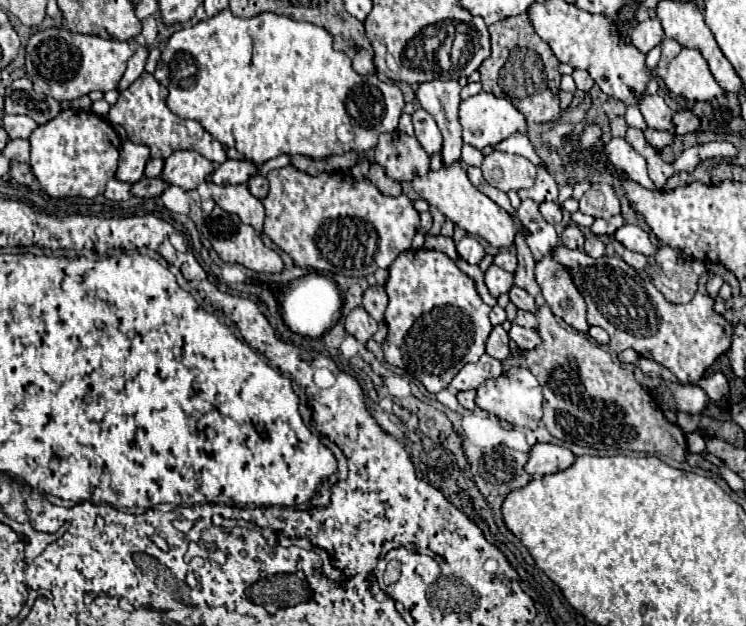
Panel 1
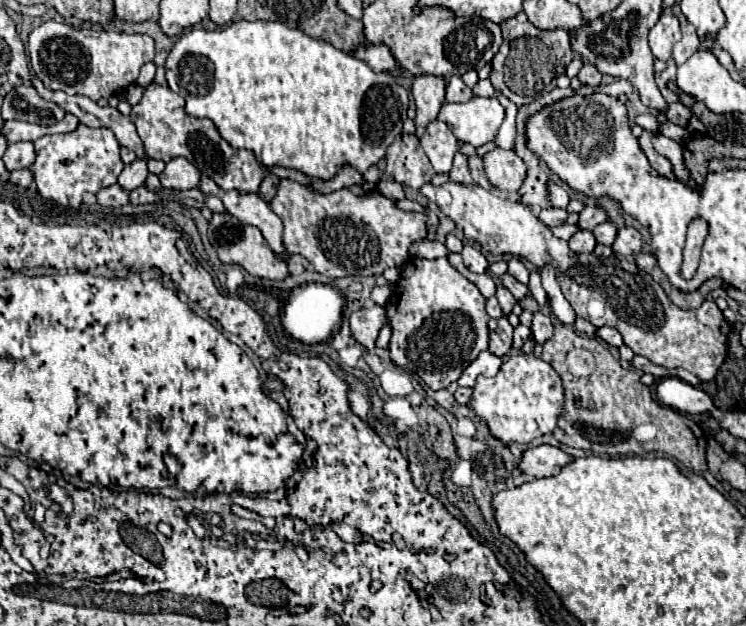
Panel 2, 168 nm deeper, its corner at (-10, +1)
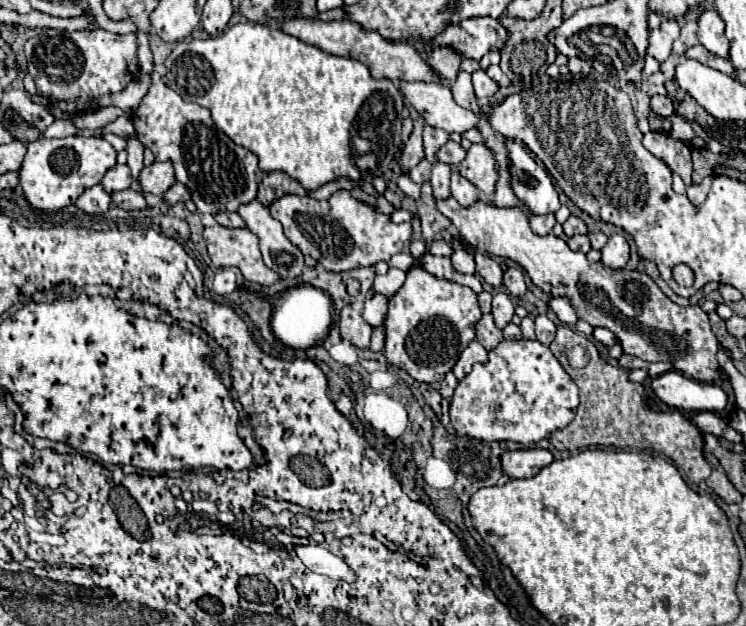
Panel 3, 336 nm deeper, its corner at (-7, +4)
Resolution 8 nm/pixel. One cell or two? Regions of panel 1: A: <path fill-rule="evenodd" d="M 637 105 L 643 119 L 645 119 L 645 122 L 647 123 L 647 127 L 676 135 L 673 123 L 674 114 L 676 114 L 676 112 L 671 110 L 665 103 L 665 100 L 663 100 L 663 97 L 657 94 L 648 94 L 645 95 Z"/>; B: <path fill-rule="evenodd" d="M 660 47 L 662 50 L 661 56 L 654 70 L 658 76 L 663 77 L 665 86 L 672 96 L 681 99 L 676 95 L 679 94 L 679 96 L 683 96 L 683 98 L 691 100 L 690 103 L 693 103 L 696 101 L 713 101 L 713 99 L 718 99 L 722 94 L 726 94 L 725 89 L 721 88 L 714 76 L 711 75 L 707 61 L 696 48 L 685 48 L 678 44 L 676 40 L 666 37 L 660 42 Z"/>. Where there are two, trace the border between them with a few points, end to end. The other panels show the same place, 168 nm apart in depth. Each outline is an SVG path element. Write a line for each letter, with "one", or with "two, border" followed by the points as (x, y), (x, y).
A: one
B: two, border (684, 47), (667, 65), (663, 77)

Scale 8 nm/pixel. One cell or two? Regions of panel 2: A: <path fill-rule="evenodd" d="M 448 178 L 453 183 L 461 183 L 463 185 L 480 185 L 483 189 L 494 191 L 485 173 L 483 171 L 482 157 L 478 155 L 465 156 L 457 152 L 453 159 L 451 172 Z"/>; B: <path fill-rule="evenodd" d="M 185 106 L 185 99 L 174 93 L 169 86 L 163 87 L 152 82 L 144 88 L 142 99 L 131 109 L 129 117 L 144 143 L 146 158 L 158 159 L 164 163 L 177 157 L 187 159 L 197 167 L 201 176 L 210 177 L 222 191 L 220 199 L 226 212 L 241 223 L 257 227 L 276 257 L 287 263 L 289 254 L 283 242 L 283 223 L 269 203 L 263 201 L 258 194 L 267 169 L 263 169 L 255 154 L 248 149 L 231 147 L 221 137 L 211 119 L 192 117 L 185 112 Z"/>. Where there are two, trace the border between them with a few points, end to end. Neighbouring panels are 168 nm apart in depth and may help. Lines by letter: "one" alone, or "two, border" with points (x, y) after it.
A: two, border (466, 156), (466, 167), (475, 183)
B: two, border (222, 192), (237, 190), (241, 194), (249, 192), (257, 194)

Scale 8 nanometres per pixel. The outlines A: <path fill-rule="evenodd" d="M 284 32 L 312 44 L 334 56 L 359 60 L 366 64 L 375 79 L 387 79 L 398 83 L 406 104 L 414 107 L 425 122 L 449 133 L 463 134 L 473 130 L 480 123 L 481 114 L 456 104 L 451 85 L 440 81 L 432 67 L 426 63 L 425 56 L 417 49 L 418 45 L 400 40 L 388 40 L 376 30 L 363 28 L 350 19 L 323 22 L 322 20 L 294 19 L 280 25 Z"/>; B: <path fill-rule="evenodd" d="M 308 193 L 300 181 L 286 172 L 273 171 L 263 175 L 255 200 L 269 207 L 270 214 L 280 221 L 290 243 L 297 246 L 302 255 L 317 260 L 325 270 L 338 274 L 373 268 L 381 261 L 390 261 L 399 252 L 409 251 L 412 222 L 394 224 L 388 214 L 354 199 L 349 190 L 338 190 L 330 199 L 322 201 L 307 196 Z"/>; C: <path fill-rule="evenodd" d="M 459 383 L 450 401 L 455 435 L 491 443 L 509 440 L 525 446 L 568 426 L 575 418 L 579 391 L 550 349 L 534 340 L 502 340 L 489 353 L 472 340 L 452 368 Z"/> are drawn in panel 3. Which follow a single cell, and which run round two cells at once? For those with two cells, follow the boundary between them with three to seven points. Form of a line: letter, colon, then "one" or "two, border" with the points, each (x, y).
A: two, border (439, 81), (401, 80), (397, 82)
B: two, border (306, 195), (284, 193), (268, 206)
C: two, border (489, 353), (485, 363), (476, 363), (459, 381)

